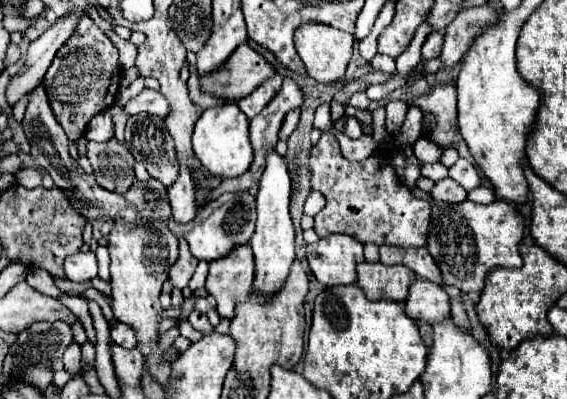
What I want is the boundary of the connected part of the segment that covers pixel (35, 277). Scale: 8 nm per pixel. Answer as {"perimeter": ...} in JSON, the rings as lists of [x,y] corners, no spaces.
{"perimeter":[[[32,268],[32,270],[28,272],[26,282],[28,282],[32,288],[36,288],[38,292],[42,292],[42,294],[48,294],[48,296],[54,296],[54,298],[58,298],[58,296],[62,294],[62,290],[58,290],[58,288],[54,286],[52,276],[50,276],[46,270],[42,270],[42,268]]]}

